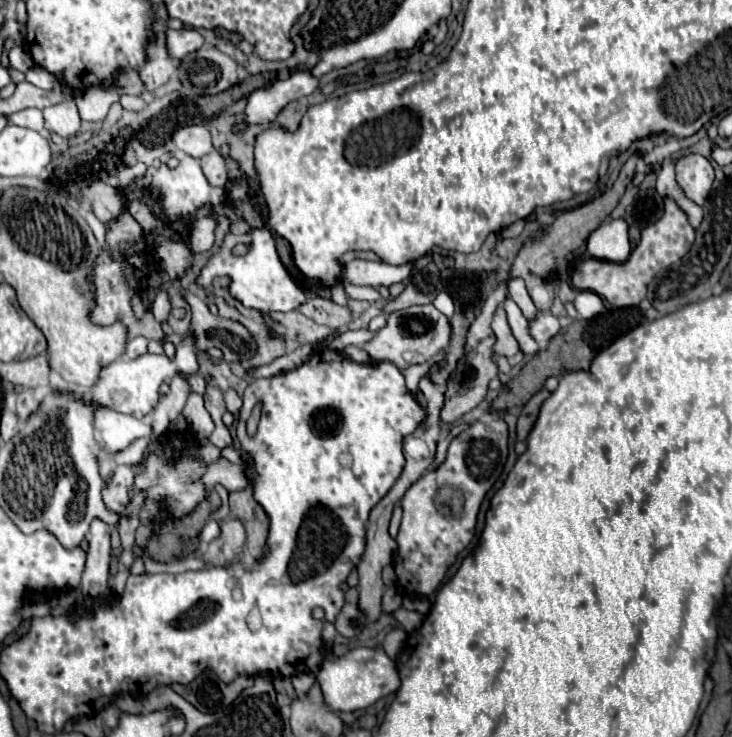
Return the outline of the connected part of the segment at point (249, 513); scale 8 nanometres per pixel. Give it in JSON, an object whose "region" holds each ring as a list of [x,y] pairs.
{"region":[[[250,486],[246,490],[230,494],[230,512],[246,528],[248,554],[252,558],[262,558],[268,538],[268,514],[264,514],[262,506],[254,500]]]}

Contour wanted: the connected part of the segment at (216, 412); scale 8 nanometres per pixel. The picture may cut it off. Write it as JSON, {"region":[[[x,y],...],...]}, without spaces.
{"region":[[[208,386],[208,388],[206,388],[206,394],[204,394],[204,402],[206,402],[206,410],[208,410],[210,416],[214,418],[214,422],[220,424],[220,422],[222,422],[222,414],[226,412],[222,392],[220,392],[216,386]]]}

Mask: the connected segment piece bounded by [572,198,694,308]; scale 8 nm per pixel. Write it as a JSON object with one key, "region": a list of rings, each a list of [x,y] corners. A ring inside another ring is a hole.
{"region":[[[666,198],[664,206],[666,206],[664,216],[656,224],[650,224],[648,228],[642,230],[642,238],[626,262],[612,264],[612,262],[604,262],[604,260],[596,260],[596,258],[582,260],[574,268],[572,286],[578,290],[592,290],[616,308],[638,306],[646,298],[646,288],[648,288],[650,280],[654,278],[654,274],[668,268],[670,264],[674,264],[676,258],[686,256],[694,242],[694,228],[690,226],[686,214],[678,208],[678,204],[670,198]]]}

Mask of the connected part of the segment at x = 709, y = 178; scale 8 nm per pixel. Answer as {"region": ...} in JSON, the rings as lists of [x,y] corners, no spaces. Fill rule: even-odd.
{"region":[[[690,154],[676,162],[676,180],[690,200],[704,202],[714,182],[714,168],[704,156]]]}

